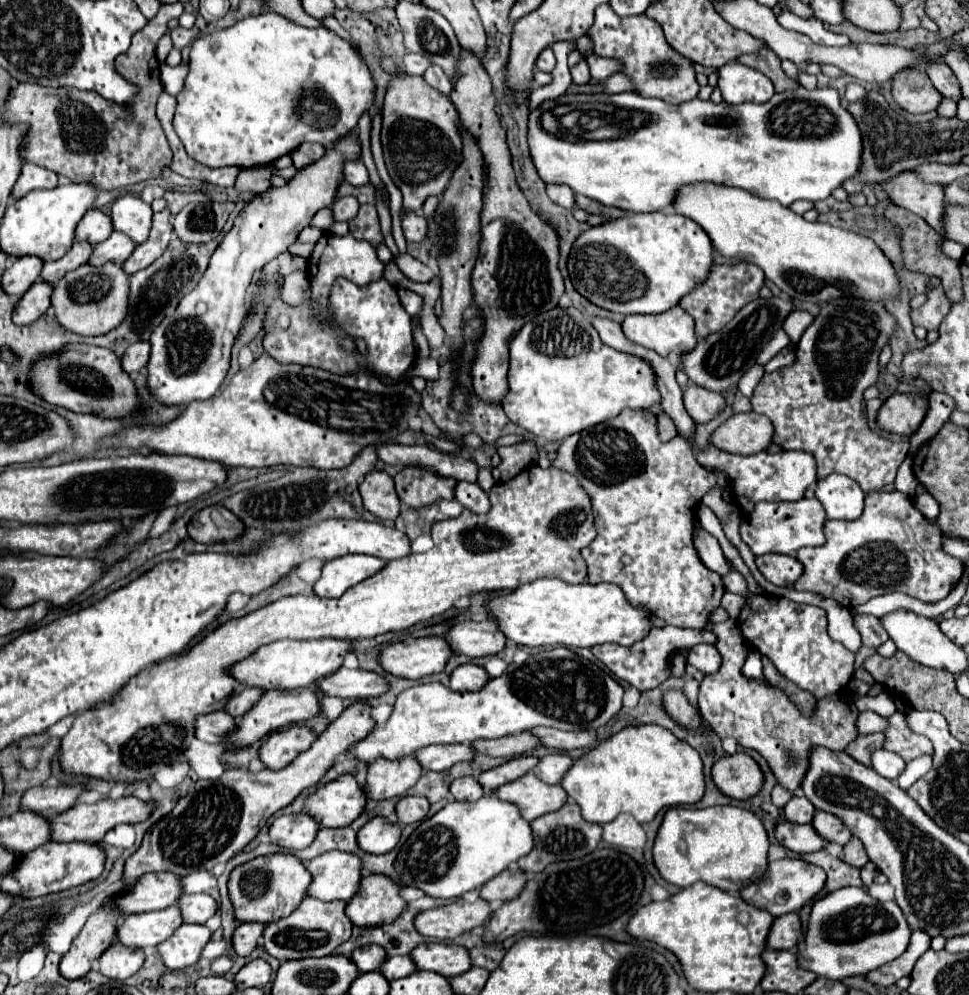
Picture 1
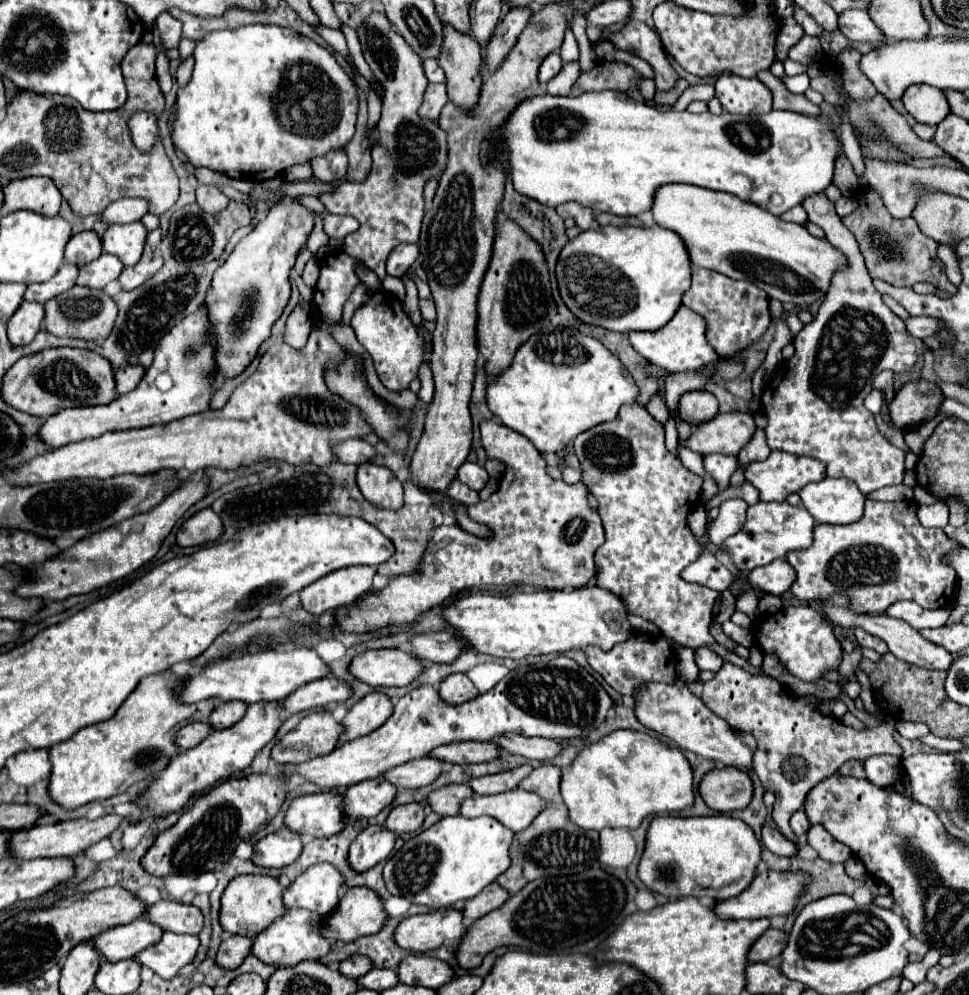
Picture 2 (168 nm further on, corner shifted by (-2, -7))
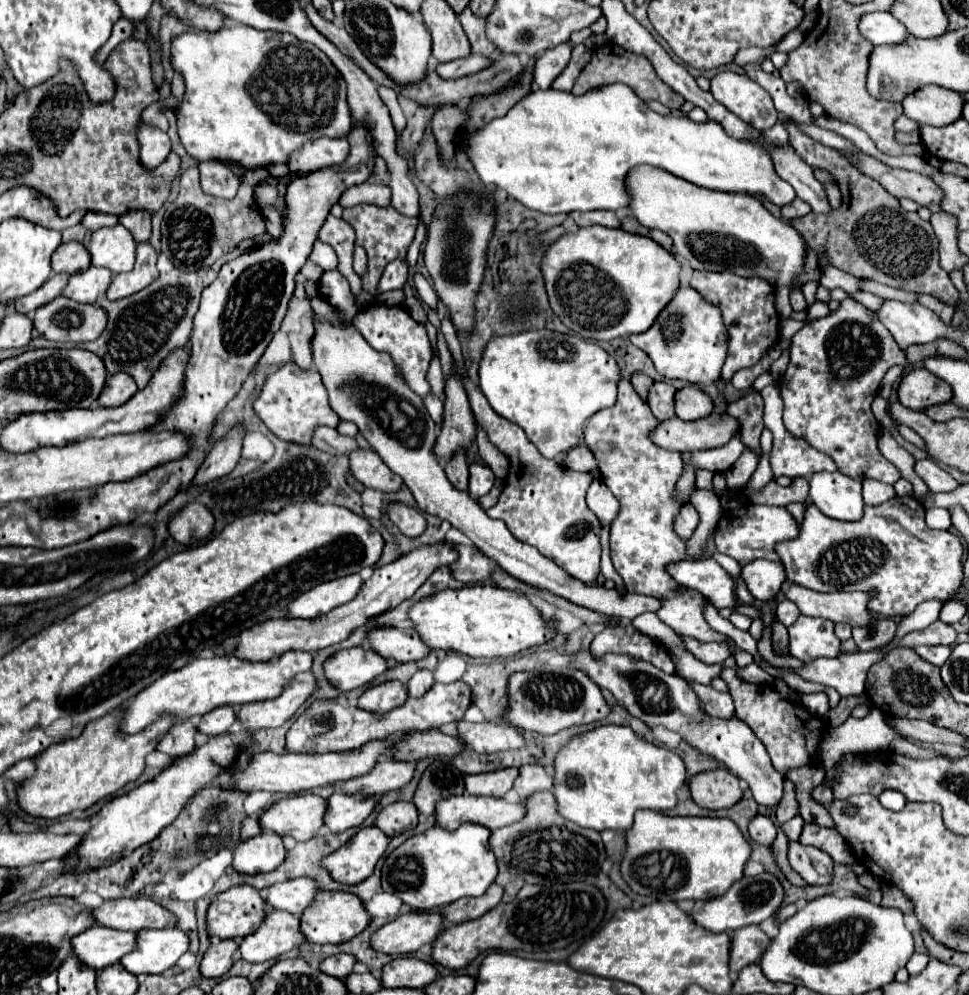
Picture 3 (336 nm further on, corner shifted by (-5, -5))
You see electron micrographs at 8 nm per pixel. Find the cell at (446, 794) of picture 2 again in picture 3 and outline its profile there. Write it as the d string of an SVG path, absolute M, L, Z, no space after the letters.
M430 766L418 784L418 790L414 794L414 804L420 814L430 816L434 814L440 798L456 796L462 792L464 792L464 776L458 768Z

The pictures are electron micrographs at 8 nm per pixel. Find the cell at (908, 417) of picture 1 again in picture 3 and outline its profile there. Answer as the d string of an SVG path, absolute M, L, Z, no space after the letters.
M916 368L908 372L898 386L900 404L908 410L924 412L930 406L944 404L952 400L952 390L946 382L936 378L926 368Z

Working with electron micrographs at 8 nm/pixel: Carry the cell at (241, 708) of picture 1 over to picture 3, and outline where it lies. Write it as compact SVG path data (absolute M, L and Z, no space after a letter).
M220 706L220 708L204 714L202 718L198 718L196 726L198 726L198 732L202 732L206 736L216 736L216 734L226 732L236 720L238 720L238 716L234 714L234 706Z

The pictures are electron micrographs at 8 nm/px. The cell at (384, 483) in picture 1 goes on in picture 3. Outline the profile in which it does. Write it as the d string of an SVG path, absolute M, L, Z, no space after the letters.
M356 450L350 454L350 470L352 476L364 484L366 488L374 488L380 492L398 492L404 482L398 478L384 462L374 454L374 450Z

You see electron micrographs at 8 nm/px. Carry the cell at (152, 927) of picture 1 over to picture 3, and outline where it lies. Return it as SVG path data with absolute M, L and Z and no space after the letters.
M96 924L86 932L74 936L72 948L80 962L94 970L102 970L110 964L116 964L122 956L130 954L130 950L134 950L136 938L136 932L122 932Z

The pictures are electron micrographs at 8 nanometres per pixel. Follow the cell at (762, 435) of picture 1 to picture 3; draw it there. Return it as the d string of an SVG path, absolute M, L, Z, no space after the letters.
M710 414L706 418L684 422L672 418L660 422L658 428L650 434L652 442L666 450L676 452L694 452L724 446L740 430L740 420L730 414Z

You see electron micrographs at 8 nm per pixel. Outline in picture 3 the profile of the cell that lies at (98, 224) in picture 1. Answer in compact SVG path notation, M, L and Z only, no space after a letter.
M66 242L60 244L56 254L52 256L52 268L54 272L66 272L66 274L76 274L86 268L90 268L90 252L82 242Z

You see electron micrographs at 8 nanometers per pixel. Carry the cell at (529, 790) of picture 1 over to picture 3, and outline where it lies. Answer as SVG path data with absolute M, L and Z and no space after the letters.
M460 794L450 796L436 806L438 826L446 830L454 830L456 822L476 822L490 830L498 830L518 822L526 814L522 802L508 802L504 798L488 798L488 796L472 796Z

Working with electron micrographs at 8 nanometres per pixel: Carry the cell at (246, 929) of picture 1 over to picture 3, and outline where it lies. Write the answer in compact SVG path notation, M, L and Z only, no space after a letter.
M218 938L212 940L212 946L208 948L200 964L202 976L208 976L208 978L224 976L232 968L236 952L238 952L236 940L218 940Z

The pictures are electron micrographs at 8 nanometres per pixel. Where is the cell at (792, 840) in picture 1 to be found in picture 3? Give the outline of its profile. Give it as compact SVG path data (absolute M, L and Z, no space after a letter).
M766 816L752 818L752 822L748 826L748 832L750 832L752 840L756 840L758 844L764 844L764 846L770 846L774 842L774 838L776 838L776 826Z

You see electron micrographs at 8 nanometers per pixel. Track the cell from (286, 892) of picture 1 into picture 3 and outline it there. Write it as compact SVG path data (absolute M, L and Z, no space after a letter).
M248 884L232 886L212 898L208 908L210 936L242 940L264 922L266 908L268 906L258 888Z

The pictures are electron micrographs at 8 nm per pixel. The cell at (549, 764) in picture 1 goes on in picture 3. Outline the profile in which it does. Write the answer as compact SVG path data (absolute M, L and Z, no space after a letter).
M538 764L522 766L520 776L514 782L514 790L518 792L518 796L522 800L538 790L552 790L552 788L554 788L554 778L552 778L550 770L546 770L544 766L538 766Z

